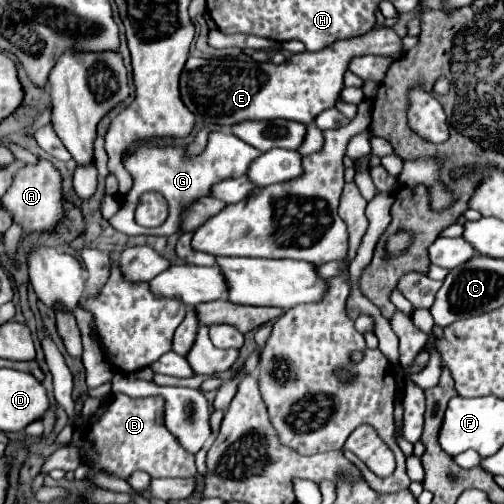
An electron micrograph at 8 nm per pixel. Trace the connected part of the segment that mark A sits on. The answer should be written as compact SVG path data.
M40 160L36 166L24 166L16 172L14 184L8 188L8 192L2 198L2 206L14 214L14 222L20 222L24 230L54 230L62 212L62 180L56 168L48 160Z

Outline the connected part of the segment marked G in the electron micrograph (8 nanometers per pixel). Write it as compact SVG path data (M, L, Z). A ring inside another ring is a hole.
M212 132L206 148L198 156L180 156L180 146L160 146L154 142L140 142L132 150L124 152L124 156L122 156L122 164L130 172L134 184L132 184L130 192L120 196L120 208L112 218L108 218L108 222L114 230L118 230L126 236L140 236L140 234L144 234L144 236L150 236L150 234L172 236L172 234L180 234L182 232L182 212L192 202L196 202L198 198L210 196L214 184L228 180L228 178L242 176L258 156L260 156L260 152L256 148L242 142L240 138L236 138L230 132ZM148 190L160 190L164 194L164 198L168 200L168 206L170 206L168 220L158 228L142 228L134 222L136 202L138 202L140 194L148 192Z

